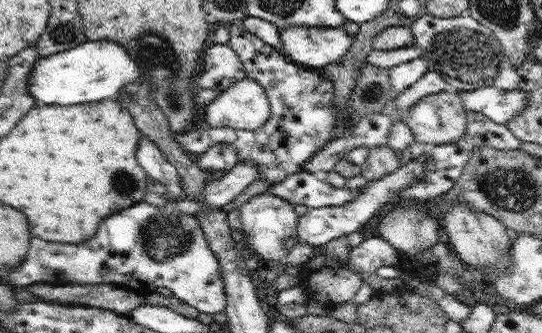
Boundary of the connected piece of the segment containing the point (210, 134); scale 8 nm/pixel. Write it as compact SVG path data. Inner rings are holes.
M234 22L228 26L230 38L227 45L239 56L243 64L245 76L254 79L266 91L271 106L270 118L262 128L256 130L242 130L230 128L208 127L201 129L198 126L191 128L188 132L173 132L175 139L188 152L204 154L209 148L217 144L231 144L238 153L239 162L253 162L259 168L259 178L268 180L270 184L282 182L289 174L296 174L304 171L307 162L314 158L314 155L332 139L342 135L349 135L354 128L356 118L341 114L341 110L335 108L335 90L332 81L318 69L301 66L294 63L281 51L277 51L262 39L246 31L242 22Z

